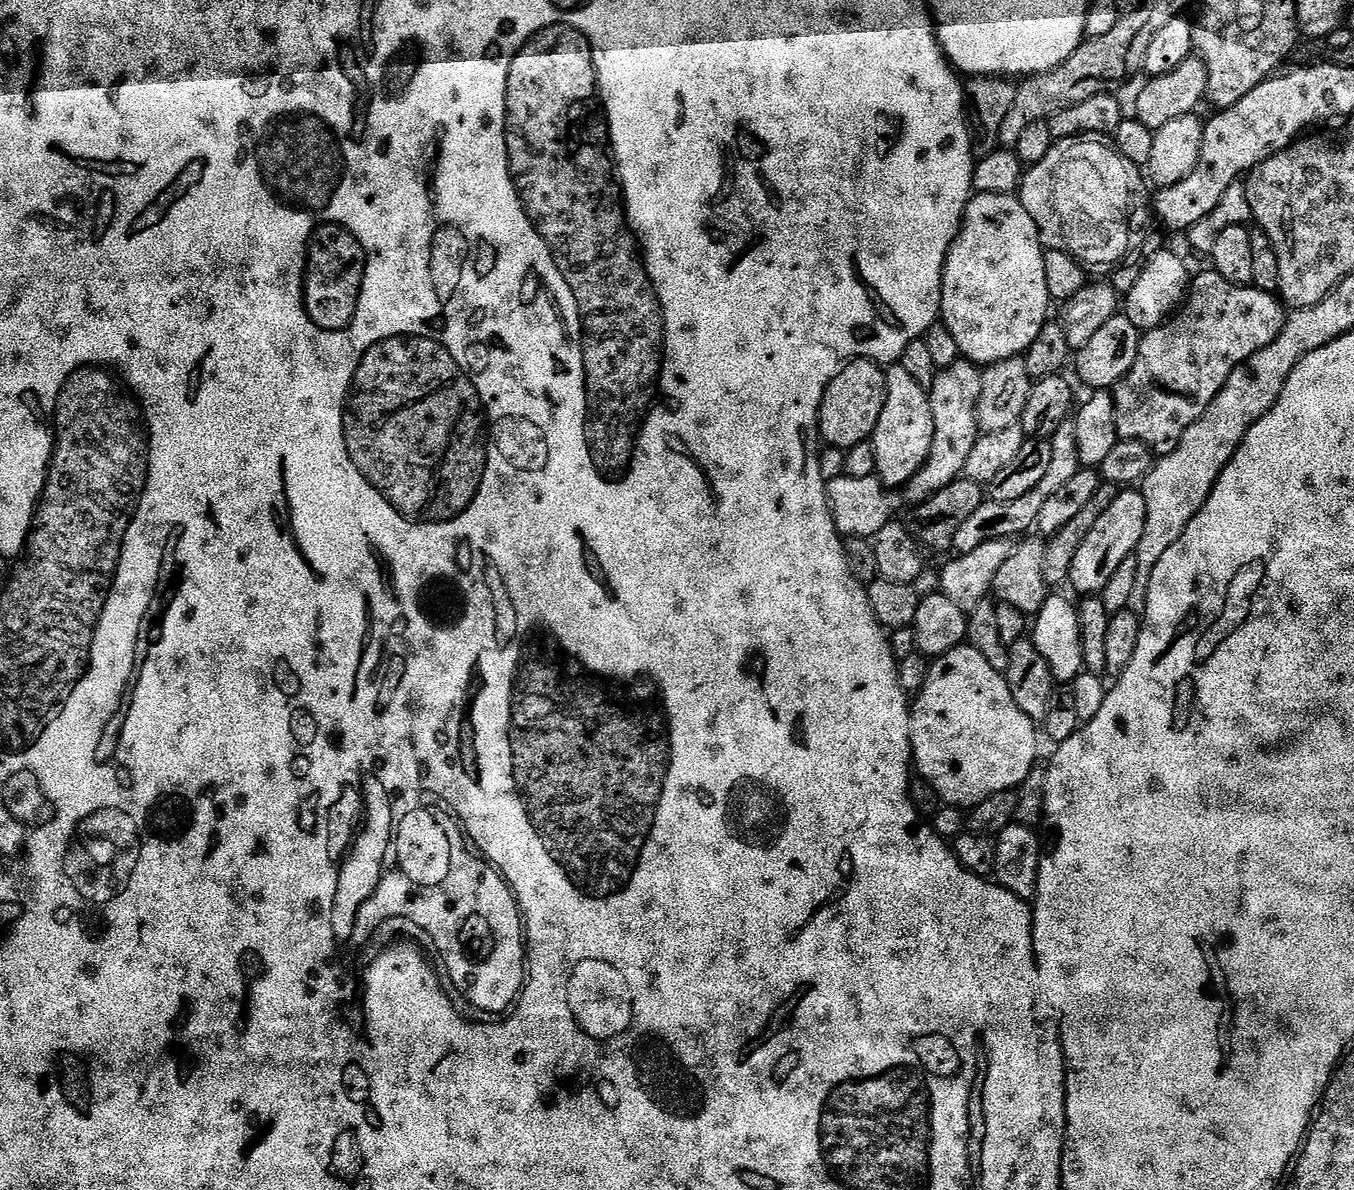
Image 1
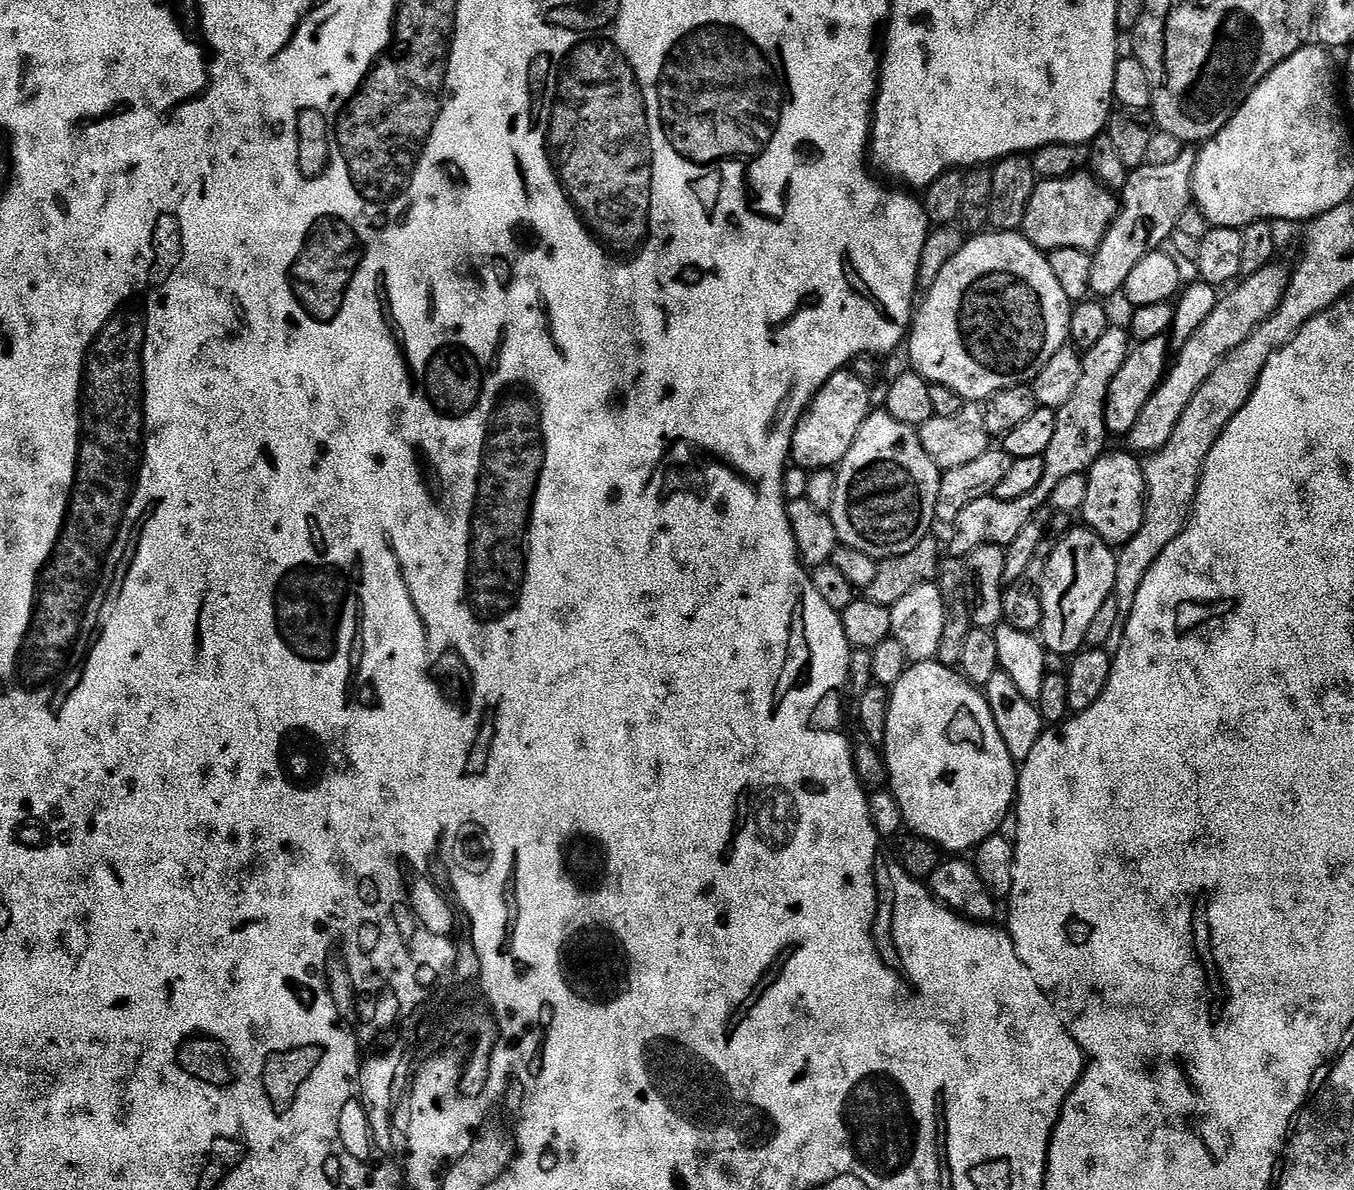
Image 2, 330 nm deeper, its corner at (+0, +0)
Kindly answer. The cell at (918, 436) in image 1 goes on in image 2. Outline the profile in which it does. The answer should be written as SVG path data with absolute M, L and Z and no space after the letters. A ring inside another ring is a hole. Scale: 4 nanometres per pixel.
M886 411L869 412L835 474L834 498L826 515L834 526L837 541L843 547L858 550L879 562L914 550L914 546L929 535L928 527L936 516L942 472L922 450L917 429L898 422Z

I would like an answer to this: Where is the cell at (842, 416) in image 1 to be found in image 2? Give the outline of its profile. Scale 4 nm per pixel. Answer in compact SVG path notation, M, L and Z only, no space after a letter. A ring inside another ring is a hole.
M841 370L817 390L792 432L790 460L795 467L805 470L835 469L844 461L862 422L866 422L868 413L874 408L864 384L867 383L853 371Z

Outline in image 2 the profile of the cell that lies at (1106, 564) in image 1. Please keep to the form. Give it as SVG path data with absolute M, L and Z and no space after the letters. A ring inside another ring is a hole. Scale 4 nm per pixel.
M1127 451L1111 452L1099 456L1086 473L1088 485L1082 517L1083 523L1110 546L1123 546L1138 534L1144 521L1146 485L1141 461L1135 455Z

